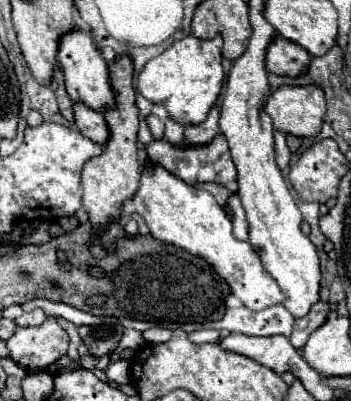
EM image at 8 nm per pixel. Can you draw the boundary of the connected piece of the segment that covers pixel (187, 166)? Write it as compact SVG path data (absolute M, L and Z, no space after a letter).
M217 135L209 145L203 147L175 147L167 141L151 141L145 147L147 159L153 165L161 165L165 167L169 173L173 173L175 177L183 179L189 185L195 183L203 183L203 181L213 181L213 183L221 183L225 185L229 191L235 191L235 169L233 169L233 161L231 161L231 153L227 149L227 139L223 135Z

